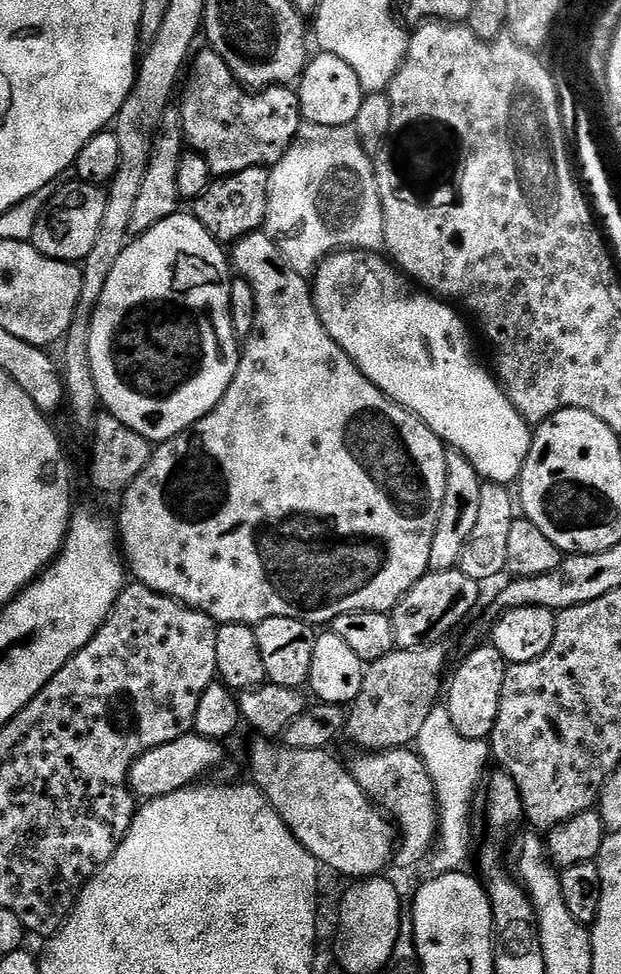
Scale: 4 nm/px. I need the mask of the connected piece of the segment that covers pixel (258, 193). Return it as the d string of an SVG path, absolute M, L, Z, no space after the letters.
M247 168L238 174L213 179L212 184L202 194L202 198L191 201L190 212L196 217L210 235L225 246L231 246L237 240L246 238L251 232L264 228L264 219L268 209L268 168Z

